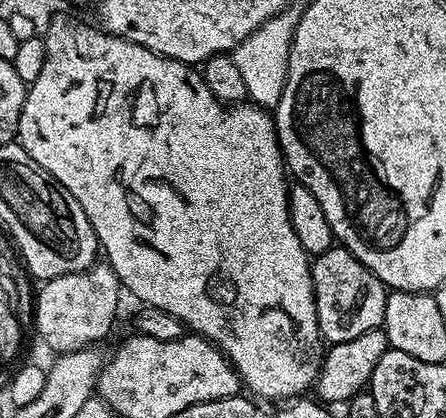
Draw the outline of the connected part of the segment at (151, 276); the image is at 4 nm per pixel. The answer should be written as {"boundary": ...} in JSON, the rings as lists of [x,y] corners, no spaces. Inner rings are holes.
{"boundary":[[[69,16],[55,17],[50,22],[49,29],[46,32],[44,29],[43,39],[43,70],[39,70],[39,78],[28,85],[25,93],[23,110],[19,114],[17,140],[21,148],[27,150],[27,154],[35,158],[35,162],[39,162],[43,170],[47,170],[47,174],[56,178],[57,183],[68,190],[71,198],[79,202],[79,206],[83,206],[83,214],[87,214],[95,230],[104,259],[121,281],[122,289],[141,300],[137,302],[142,305],[175,314],[175,318],[179,318],[179,322],[190,333],[210,340],[233,364],[233,369],[241,377],[242,385],[246,389],[250,388],[254,397],[266,396],[269,400],[277,400],[276,402],[304,397],[308,393],[305,391],[318,383],[327,348],[321,339],[319,318],[315,314],[311,257],[303,250],[303,242],[299,242],[295,226],[291,226],[291,180],[285,167],[285,155],[281,153],[274,117],[252,102],[222,104],[219,98],[215,98],[215,94],[211,94],[211,90],[207,90],[207,82],[194,65],[160,56],[135,42],[113,36],[100,27],[80,24]]]}

